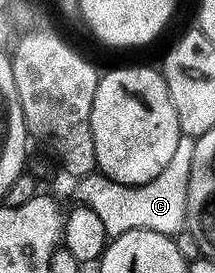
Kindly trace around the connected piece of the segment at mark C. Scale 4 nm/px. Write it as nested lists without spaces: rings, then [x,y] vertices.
[[[181,133],[173,157],[157,178],[148,183],[118,183],[101,172],[79,177],[73,183],[71,203],[94,210],[110,238],[132,229],[157,230],[158,233],[177,235],[176,232],[180,228],[182,230],[187,221],[186,198],[189,194],[190,161],[195,144],[195,137]]]

